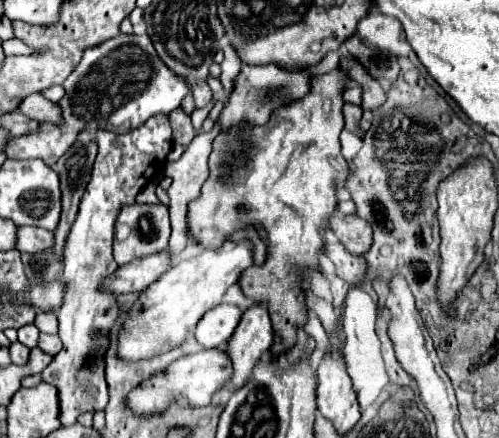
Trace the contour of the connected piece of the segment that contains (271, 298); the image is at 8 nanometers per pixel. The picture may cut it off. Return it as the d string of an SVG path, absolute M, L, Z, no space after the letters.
M340 67L318 75L314 73L310 79L310 91L304 99L292 101L288 105L278 107L270 121L262 127L242 127L242 131L222 131L214 137L212 153L208 159L210 175L202 185L200 197L190 201L188 207L188 237L196 241L202 249L218 249L234 231L240 231L248 225L254 229L262 227L268 233L266 239L266 261L264 265L252 265L242 273L238 285L246 299L254 305L264 303L270 311L274 337L278 343L270 347L272 357L288 351L296 345L298 329L302 329L308 321L308 305L306 293L302 289L302 277L310 271L320 271L320 255L324 253L322 231L328 229L330 213L338 207L336 197L336 179L348 179L348 161L340 153L340 133L344 129L344 99L342 93L350 77Z

